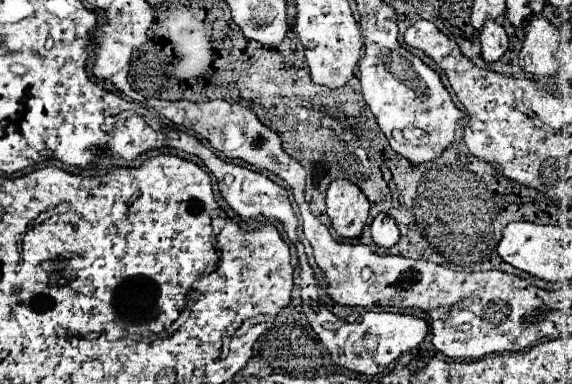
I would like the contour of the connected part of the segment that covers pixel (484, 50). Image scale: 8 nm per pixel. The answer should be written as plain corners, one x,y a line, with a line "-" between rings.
487,20
485,28
481,30
481,56
487,64
497,62
509,48
507,32
495,20

